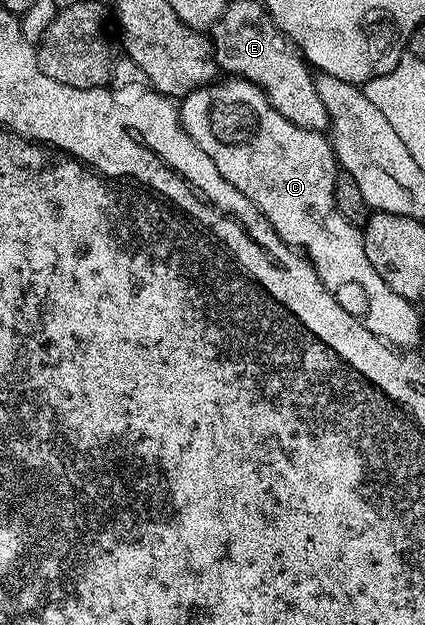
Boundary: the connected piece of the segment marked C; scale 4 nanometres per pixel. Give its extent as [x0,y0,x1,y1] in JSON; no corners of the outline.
[178,77,390,302]

